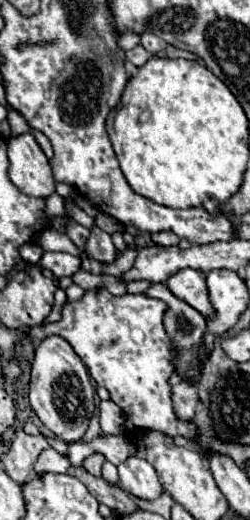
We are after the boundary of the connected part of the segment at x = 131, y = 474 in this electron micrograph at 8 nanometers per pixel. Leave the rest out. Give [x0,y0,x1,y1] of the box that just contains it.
[119,457,163,501]

